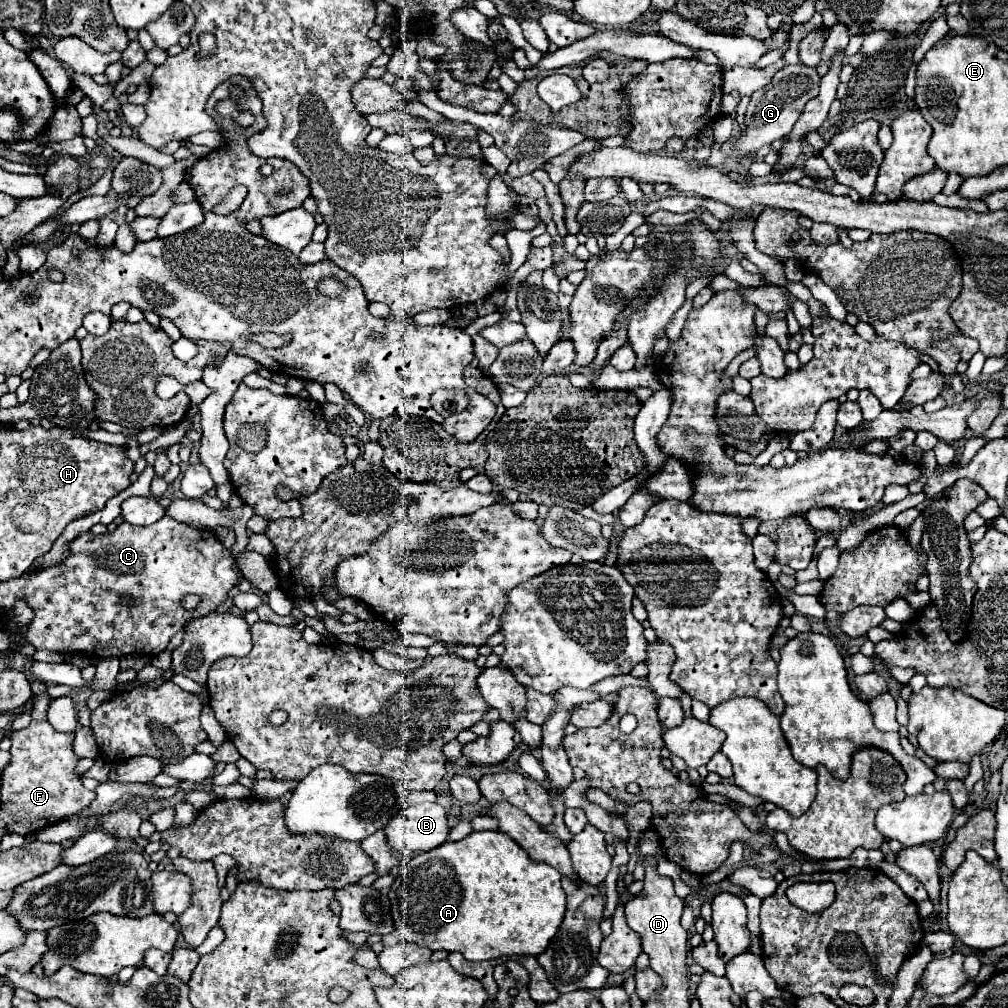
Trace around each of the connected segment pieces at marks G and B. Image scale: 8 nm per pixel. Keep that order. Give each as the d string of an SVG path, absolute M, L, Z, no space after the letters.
M787 65L785 69L777 71L775 81L767 83L763 89L755 91L751 95L747 113L745 113L745 125L747 125L747 133L743 133L739 137L739 141L735 143L735 153L739 159L747 157L753 151L759 151L763 145L773 143L779 137L785 137L791 133L793 125L797 123L797 117L803 113L805 103L811 101L813 97L817 97L819 91L819 83L821 77L815 71L815 67L807 67L807 65Z
M419 803L399 811L383 831L389 845L407 857L443 845L451 827L447 823L447 811L441 805Z

